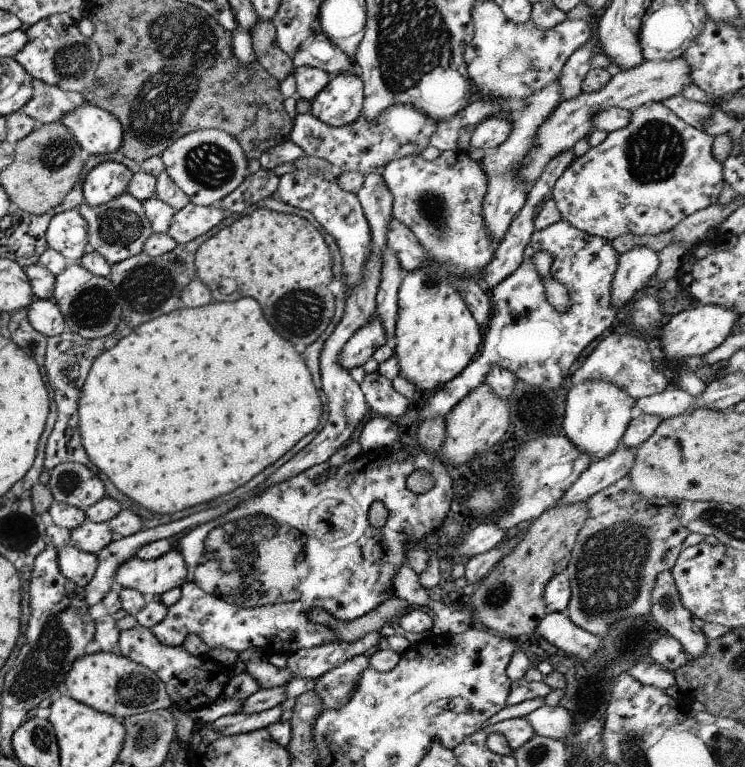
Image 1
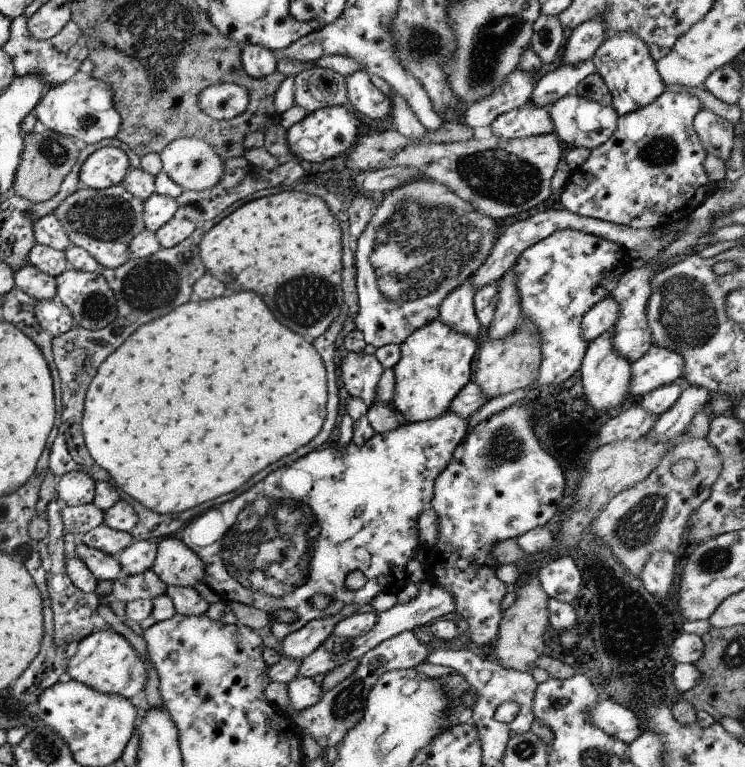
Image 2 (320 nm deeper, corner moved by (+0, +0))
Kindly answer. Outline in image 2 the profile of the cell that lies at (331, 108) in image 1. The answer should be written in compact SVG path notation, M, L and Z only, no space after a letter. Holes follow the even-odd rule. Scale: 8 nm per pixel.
M335 105L314 110L286 130L287 147L299 162L323 162L349 150L358 136L359 123L359 115L350 105Z

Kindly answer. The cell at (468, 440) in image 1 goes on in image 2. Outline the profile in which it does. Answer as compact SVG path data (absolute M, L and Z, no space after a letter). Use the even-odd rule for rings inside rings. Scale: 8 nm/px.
M520 318L520 322L510 333L496 339L489 337L477 347L471 381L480 386L488 400L511 390L529 386L537 380L541 360L540 340L537 334L538 330L534 329L531 322L523 322Z

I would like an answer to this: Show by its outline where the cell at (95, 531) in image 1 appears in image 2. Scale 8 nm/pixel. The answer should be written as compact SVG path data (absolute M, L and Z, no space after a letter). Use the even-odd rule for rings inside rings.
M105 524L97 525L85 534L81 534L78 541L109 556L117 555L133 542L128 532L111 530Z

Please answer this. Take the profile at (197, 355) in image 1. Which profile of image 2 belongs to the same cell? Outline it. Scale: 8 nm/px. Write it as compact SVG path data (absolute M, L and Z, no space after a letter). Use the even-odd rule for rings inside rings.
M251 291L229 292L206 301L191 299L157 320L142 324L97 367L84 394L81 434L93 462L109 473L127 496L155 514L177 514L213 498L233 492L254 474L294 450L305 446L321 430L326 415L326 368L312 343L281 326L267 310L266 303Z

